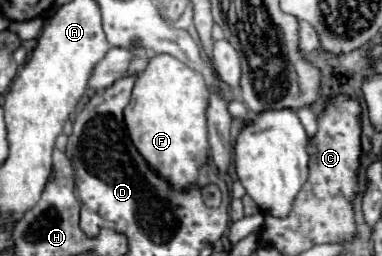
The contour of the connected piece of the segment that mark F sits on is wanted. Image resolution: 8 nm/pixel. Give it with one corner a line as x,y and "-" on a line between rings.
154,55
138,77
132,99
124,109
124,121
132,143
176,189
196,183
198,167
208,161
204,107
208,107
208,87
204,77
172,55

